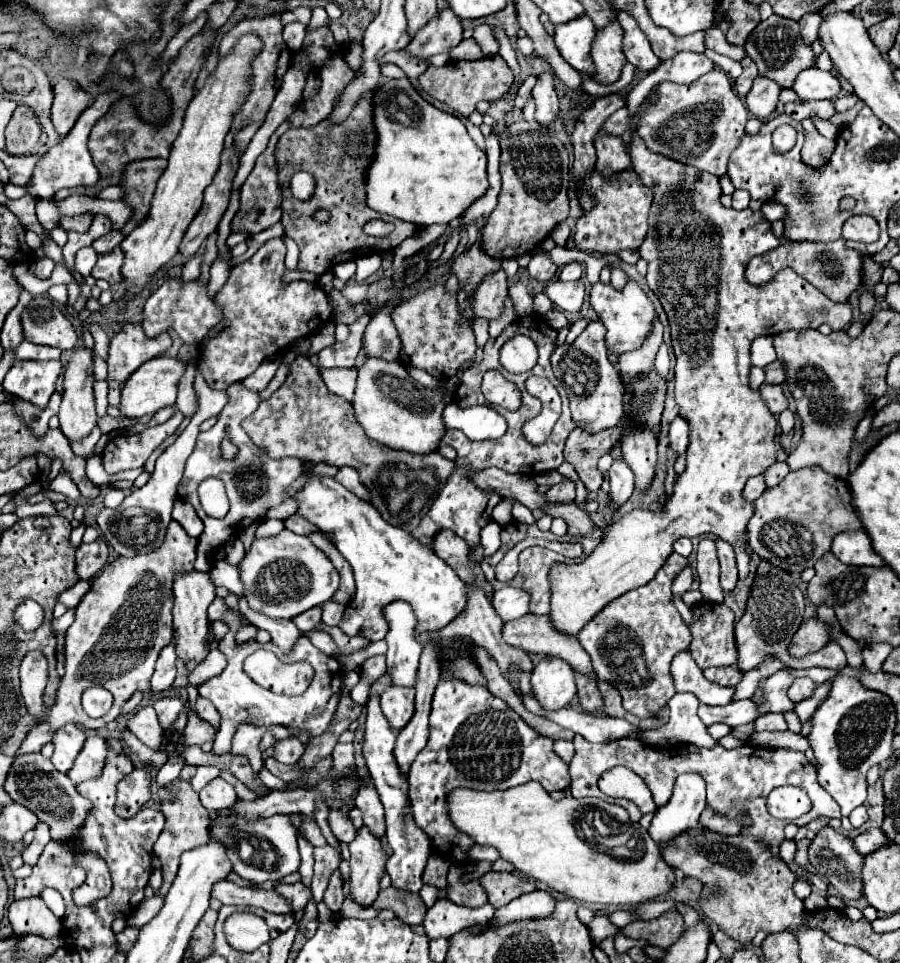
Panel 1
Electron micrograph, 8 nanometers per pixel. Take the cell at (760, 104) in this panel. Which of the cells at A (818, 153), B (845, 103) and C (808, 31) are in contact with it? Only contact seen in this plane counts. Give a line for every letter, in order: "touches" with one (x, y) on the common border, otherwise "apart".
A: apart
B: apart
C: apart

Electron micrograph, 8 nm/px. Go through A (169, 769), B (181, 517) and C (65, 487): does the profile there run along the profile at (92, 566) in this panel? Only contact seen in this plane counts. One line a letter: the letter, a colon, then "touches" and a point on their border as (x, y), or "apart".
A: apart
B: apart
C: apart

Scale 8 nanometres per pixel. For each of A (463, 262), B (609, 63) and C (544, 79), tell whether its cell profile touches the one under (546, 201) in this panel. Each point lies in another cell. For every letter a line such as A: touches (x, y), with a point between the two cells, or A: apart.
A: touches (486, 253)
B: apart
C: touches (540, 123)

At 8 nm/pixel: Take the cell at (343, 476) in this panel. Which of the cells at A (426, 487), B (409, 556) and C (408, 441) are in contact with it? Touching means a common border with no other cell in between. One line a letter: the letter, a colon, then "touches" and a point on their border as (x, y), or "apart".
A: touches (359, 478)
B: touches (349, 490)
C: apart

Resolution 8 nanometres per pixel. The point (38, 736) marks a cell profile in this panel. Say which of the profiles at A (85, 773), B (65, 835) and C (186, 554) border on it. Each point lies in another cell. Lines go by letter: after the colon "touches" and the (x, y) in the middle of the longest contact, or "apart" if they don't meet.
A: apart
B: touches (27, 752)
C: touches (47, 725)

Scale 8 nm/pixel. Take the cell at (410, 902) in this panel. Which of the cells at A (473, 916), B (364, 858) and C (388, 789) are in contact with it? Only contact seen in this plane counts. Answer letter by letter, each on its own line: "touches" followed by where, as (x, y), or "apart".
A: touches (424, 917)
B: touches (377, 897)
C: touches (404, 890)

